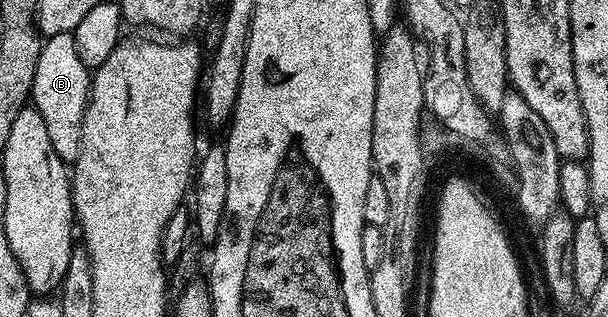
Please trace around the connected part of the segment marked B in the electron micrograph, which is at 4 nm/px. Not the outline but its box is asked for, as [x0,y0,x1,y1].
[29,33,92,163]

